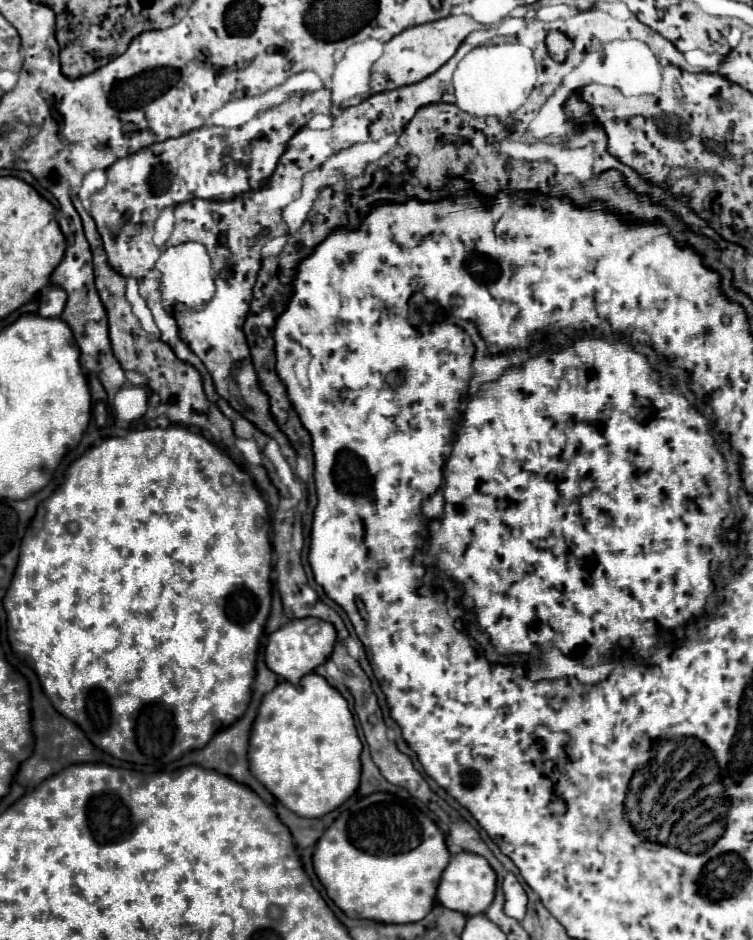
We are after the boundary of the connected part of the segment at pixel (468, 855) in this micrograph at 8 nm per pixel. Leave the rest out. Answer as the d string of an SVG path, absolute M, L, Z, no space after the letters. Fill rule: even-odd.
M459 852L451 858L449 866L441 874L441 882L437 886L437 900L445 908L463 912L465 916L475 916L483 914L491 906L495 898L495 886L497 886L497 874L483 856L473 852Z

